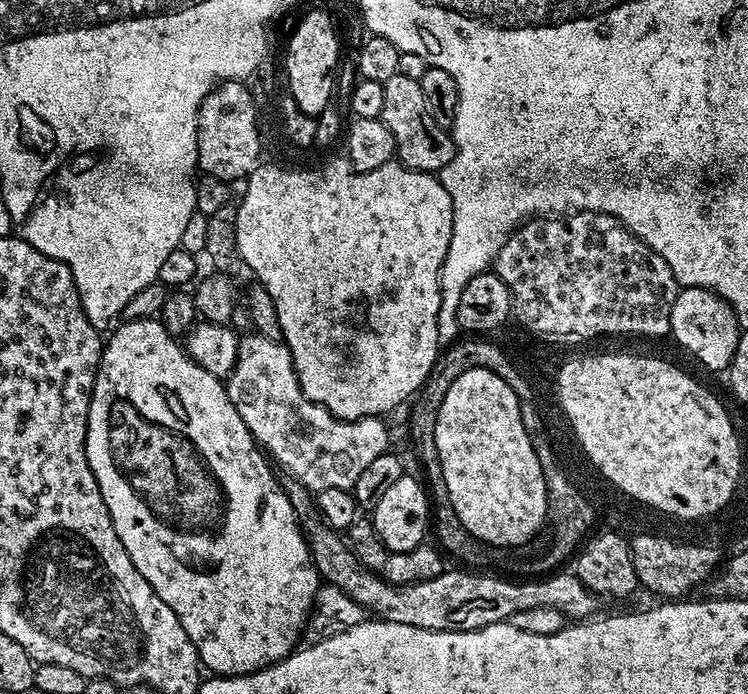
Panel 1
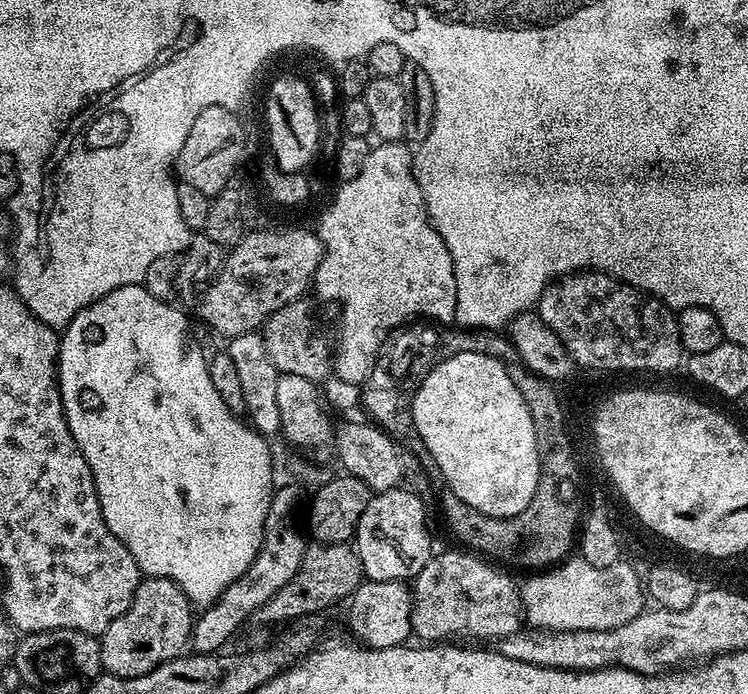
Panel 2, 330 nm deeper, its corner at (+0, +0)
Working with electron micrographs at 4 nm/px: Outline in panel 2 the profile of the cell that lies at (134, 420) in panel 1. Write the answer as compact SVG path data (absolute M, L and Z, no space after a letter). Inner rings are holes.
M143 283L127 284L118 290L114 290L110 294L106 294L101 300L95 300L89 308L83 308L83 310L69 322L67 328L63 329L62 335L60 336L58 379L60 381L60 401L64 403L64 413L68 419L70 430L74 434L74 438L78 442L78 446L82 450L82 454L86 458L86 462L92 471L92 477L96 483L98 502L102 510L102 518L106 522L106 526L110 526L110 530L119 538L122 542L122 546L126 546L126 550L130 550L134 562L138 565L141 573L143 573L145 577L155 578L157 580L173 580L174 583L187 594L189 602L197 609L203 610L209 608L210 605L224 593L226 586L233 584L234 581L247 570L250 566L250 562L254 562L254 558L258 554L260 544L264 540L264 527L266 526L266 518L272 506L272 497L274 495L274 483L272 484L272 452L268 449L269 441L261 436L255 428L245 423L237 413L230 411L226 406L226 402L222 402L222 397L219 396L218 390L214 390L214 382L210 382L210 374L208 373L206 352L203 352L203 350L196 345L195 338L191 336L192 328L188 325L187 318L175 308L176 306L175 303L154 298L154 294L150 294L144 289Z

